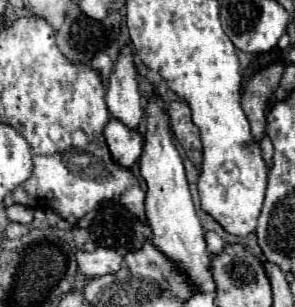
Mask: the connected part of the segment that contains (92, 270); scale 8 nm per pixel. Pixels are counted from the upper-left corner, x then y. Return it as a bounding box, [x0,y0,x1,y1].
[76,247,122,277]

